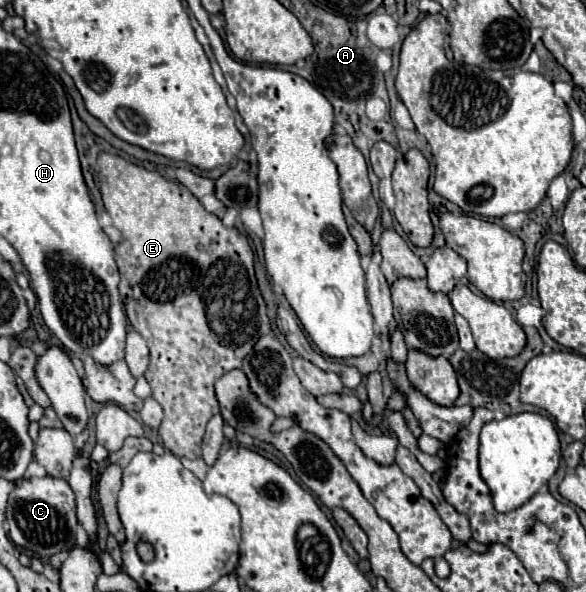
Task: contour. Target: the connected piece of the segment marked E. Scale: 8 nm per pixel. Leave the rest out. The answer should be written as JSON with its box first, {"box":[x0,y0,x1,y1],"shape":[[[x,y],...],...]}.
{"box":[98,152,270,460],"shape":[[[102,152],[104,156],[98,154],[98,166],[100,166],[100,192],[102,200],[104,200],[104,208],[112,218],[112,224],[122,232],[122,242],[114,248],[114,260],[118,264],[120,270],[120,296],[124,298],[124,306],[126,306],[126,314],[128,320],[132,324],[132,328],[148,342],[150,348],[150,366],[146,372],[146,380],[148,384],[152,384],[152,396],[154,400],[164,408],[164,420],[158,428],[164,446],[178,458],[186,456],[190,460],[200,458],[200,444],[202,444],[202,436],[206,432],[206,424],[208,420],[218,414],[220,406],[218,400],[214,396],[214,382],[224,374],[230,372],[234,368],[240,368],[240,362],[244,360],[244,356],[252,350],[252,346],[256,344],[256,340],[264,334],[270,334],[270,320],[266,316],[266,304],[262,300],[262,294],[258,290],[256,284],[256,276],[254,276],[254,256],[252,256],[252,248],[246,240],[244,234],[240,234],[236,228],[226,228],[218,216],[210,214],[204,210],[204,206],[200,204],[200,200],[190,194],[190,190],[180,188],[180,184],[162,178],[158,172],[154,170],[146,170],[142,166],[136,166],[132,162],[128,162],[122,156],[112,156],[108,152]]]}

